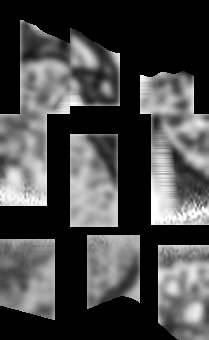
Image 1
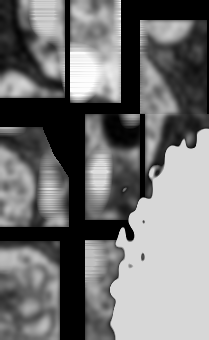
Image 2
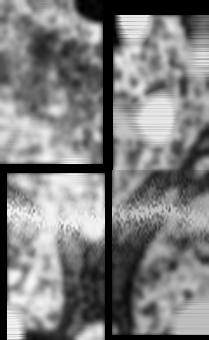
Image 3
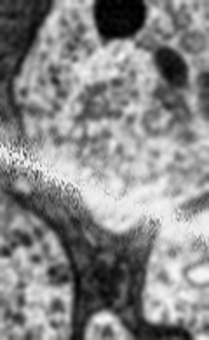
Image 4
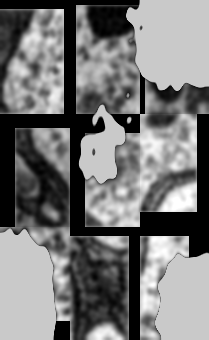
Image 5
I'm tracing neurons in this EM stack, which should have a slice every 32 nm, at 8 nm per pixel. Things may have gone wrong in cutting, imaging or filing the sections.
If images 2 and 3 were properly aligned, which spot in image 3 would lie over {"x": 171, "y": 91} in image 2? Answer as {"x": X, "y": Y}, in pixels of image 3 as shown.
{"x": 65, "y": 287}

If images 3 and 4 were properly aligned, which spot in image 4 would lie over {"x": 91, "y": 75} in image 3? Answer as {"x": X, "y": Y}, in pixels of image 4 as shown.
{"x": 121, "y": 90}

